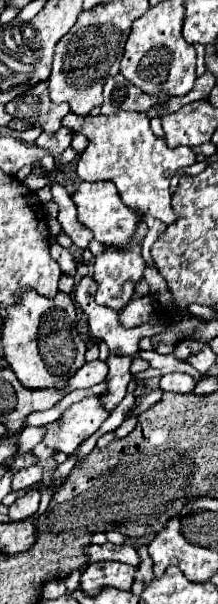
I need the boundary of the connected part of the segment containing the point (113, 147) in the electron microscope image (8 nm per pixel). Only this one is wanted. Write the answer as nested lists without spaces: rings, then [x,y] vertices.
[[[122,111],[116,115],[98,115],[98,117],[80,117],[74,113],[68,113],[62,119],[62,125],[74,133],[82,133],[90,139],[90,145],[86,147],[86,151],[80,155],[78,161],[78,177],[84,181],[112,181],[118,187],[118,193],[122,197],[122,201],[132,207],[142,211],[144,215],[152,215],[154,219],[170,225],[174,223],[178,217],[170,205],[170,179],[178,173],[178,169],[182,167],[190,167],[196,163],[196,155],[190,147],[176,147],[170,149],[166,145],[164,139],[158,139],[152,129],[150,129],[150,121],[144,113],[132,113],[132,111]]]

